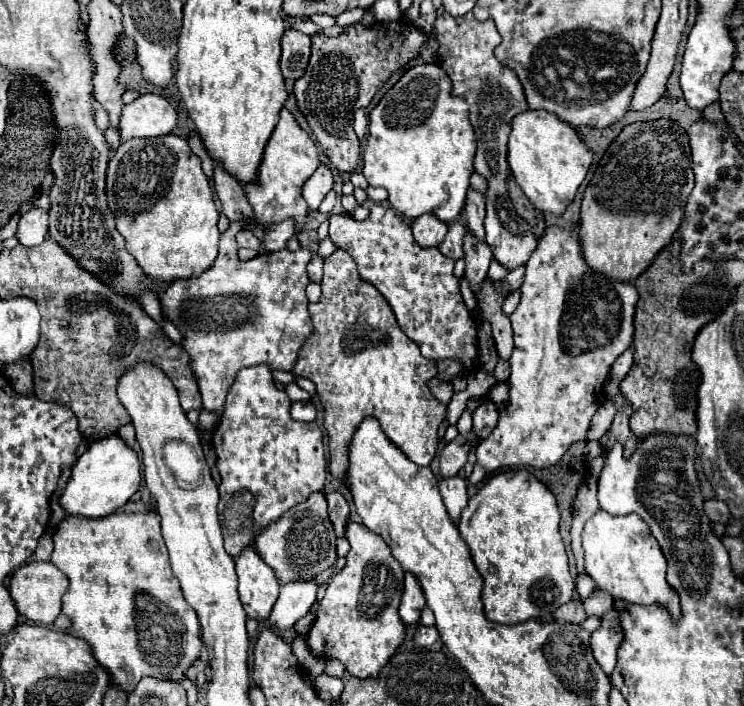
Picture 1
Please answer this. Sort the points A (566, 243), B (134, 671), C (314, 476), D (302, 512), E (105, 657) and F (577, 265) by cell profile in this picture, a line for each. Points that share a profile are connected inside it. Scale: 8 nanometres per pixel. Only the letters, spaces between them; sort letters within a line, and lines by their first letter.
A F
B E
C
D

